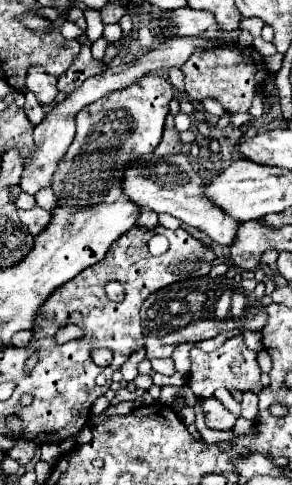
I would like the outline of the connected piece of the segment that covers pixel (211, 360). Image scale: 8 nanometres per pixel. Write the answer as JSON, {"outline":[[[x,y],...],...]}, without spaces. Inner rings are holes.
{"outline":[[[242,334],[232,336],[214,352],[202,352],[200,348],[194,346],[190,350],[190,360],[192,360],[192,368],[190,368],[190,374],[188,374],[190,390],[196,396],[212,396],[216,388],[236,388],[236,390],[260,392],[262,390],[262,384],[260,384],[262,372],[260,372],[260,366],[258,366],[257,354],[249,349],[248,352],[246,351]]]}

